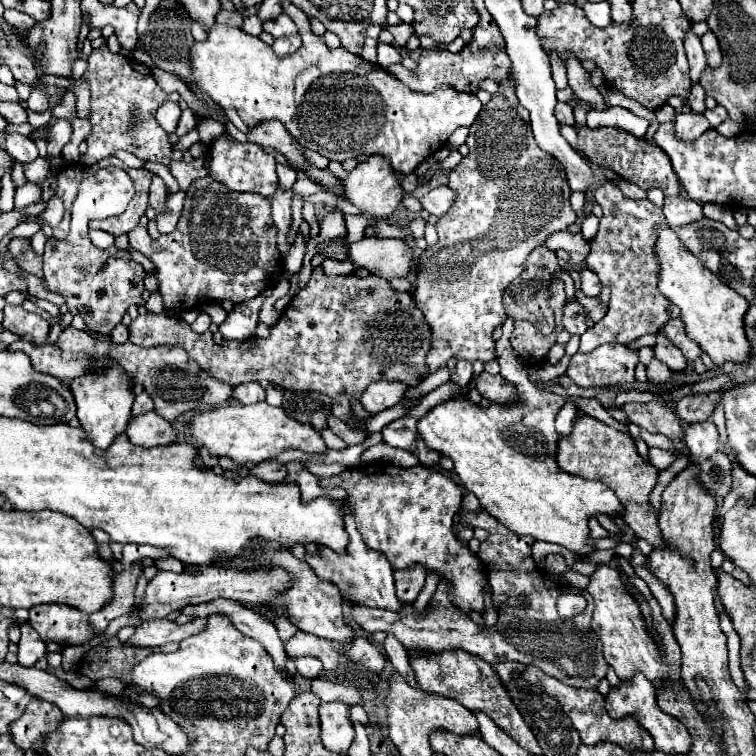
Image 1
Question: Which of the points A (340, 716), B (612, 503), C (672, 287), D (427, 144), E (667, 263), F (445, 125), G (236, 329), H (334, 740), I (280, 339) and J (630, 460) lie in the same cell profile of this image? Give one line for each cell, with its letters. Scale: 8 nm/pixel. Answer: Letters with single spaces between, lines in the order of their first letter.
A H
B
C E
D F
G
I
J

